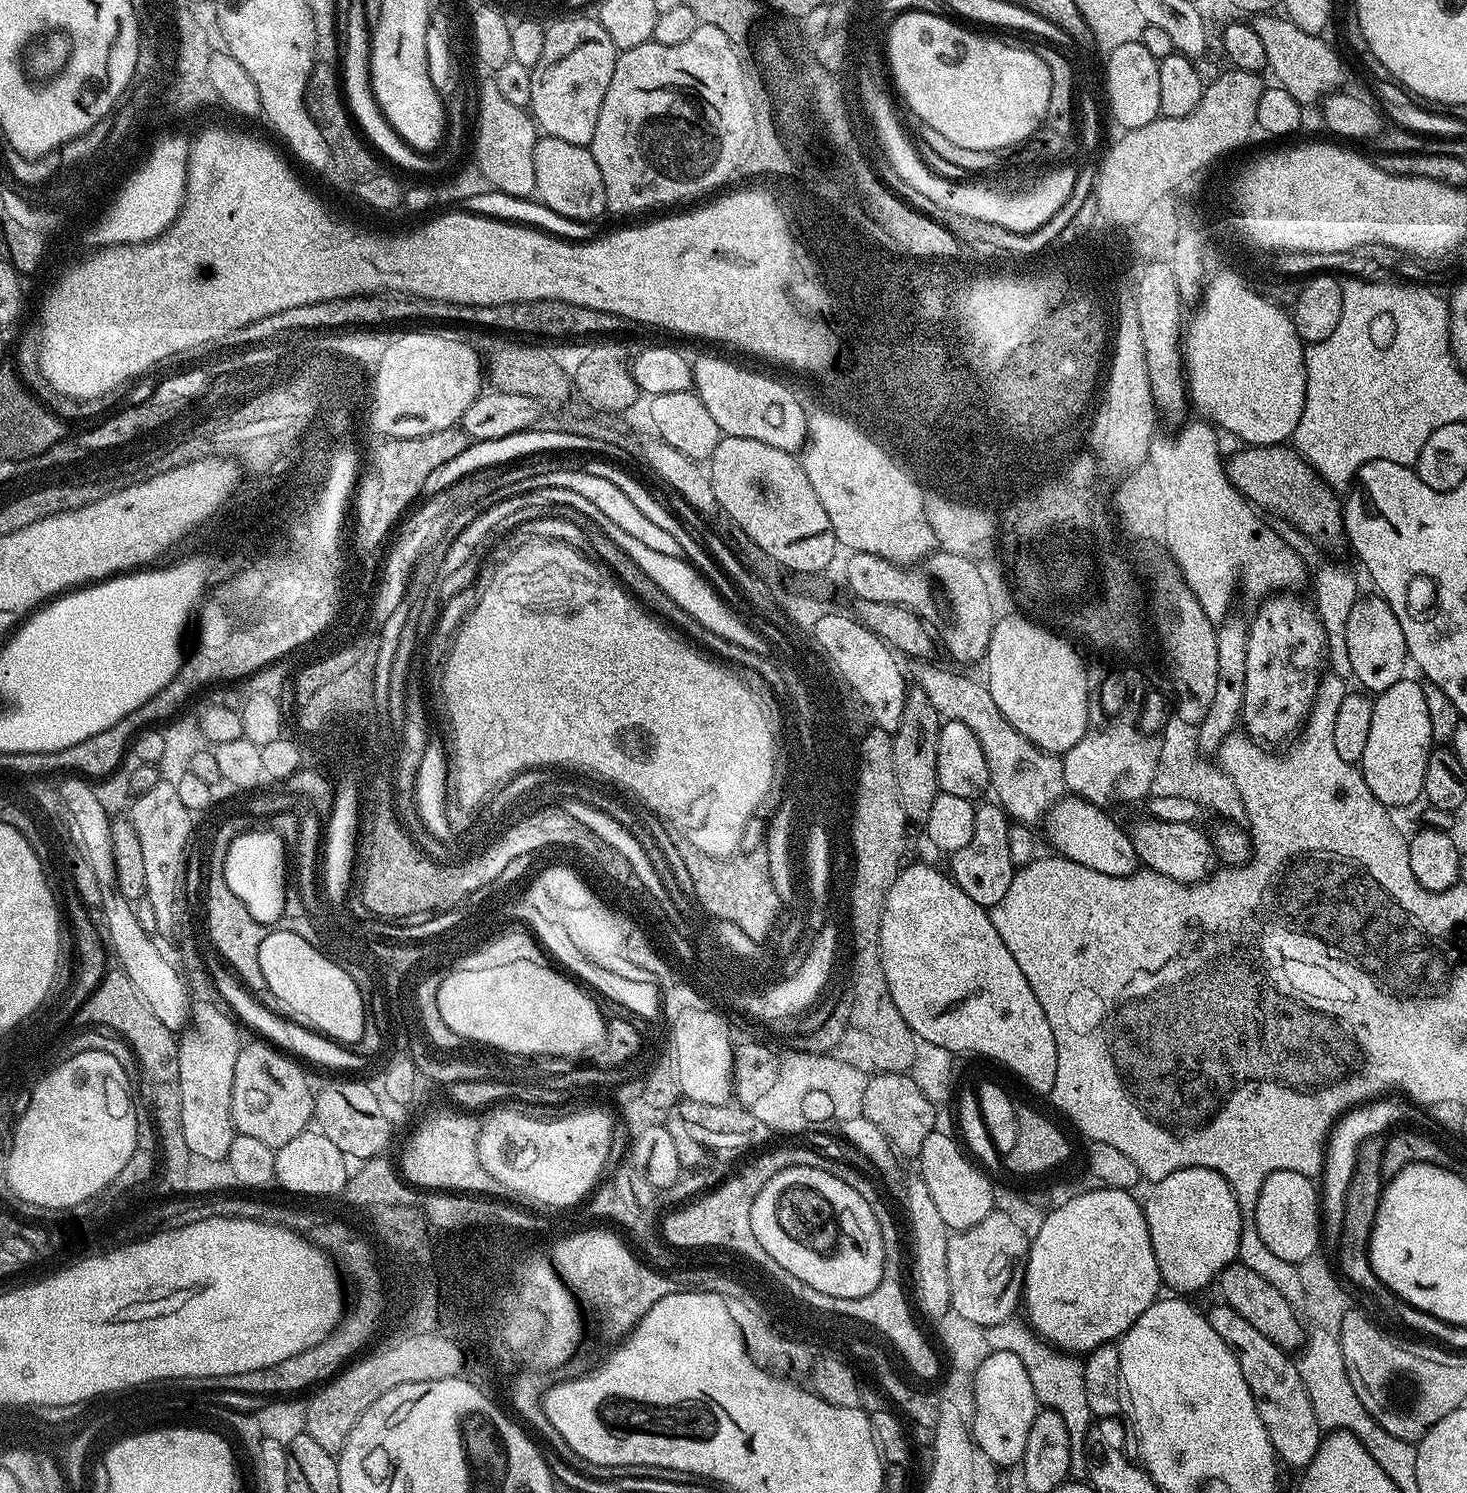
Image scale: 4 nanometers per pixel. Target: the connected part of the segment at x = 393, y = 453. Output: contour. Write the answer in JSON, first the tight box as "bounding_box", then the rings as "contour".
{"bounding_box":[350,426,470,549],"contour":[[[456,426],[451,432],[442,432],[438,436],[401,440],[384,438],[376,443],[380,444],[369,450],[368,461],[364,460],[359,469],[351,498],[350,520],[352,524],[356,523],[356,533],[353,536],[351,533],[350,540],[352,538],[351,543],[359,549],[380,548],[389,539],[401,517],[417,503],[416,495],[425,491],[434,470],[462,454],[470,445],[470,437],[463,428]]]}

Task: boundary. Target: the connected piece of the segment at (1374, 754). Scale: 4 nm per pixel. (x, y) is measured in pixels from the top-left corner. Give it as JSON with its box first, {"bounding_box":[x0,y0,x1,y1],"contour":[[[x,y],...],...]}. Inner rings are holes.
{"bounding_box":[1358,678,1434,810],"contour":[[[1405,678],[1394,682],[1394,686],[1382,690],[1372,700],[1370,734],[1366,737],[1366,750],[1362,750],[1358,765],[1374,798],[1389,810],[1404,808],[1423,797],[1426,762],[1434,747],[1425,685],[1416,680]]]}

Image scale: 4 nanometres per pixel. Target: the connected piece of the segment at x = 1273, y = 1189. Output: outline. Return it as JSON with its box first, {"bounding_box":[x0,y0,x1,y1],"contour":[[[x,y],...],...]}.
{"bounding_box":[1254,1170,1322,1266],"contour":[[[1278,1170],[1270,1174],[1266,1182],[1262,1182],[1254,1219],[1258,1238],[1262,1238],[1270,1254],[1282,1258],[1287,1264],[1299,1266],[1316,1254],[1322,1244],[1321,1193],[1311,1176],[1303,1176],[1294,1170]]]}

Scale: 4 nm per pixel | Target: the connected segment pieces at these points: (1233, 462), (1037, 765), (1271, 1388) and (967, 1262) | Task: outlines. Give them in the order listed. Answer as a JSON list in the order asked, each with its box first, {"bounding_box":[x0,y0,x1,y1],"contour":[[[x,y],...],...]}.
[{"bounding_box":[1226,444,1344,540],"contour":[[[1278,444],[1244,446],[1227,461],[1226,471],[1230,482],[1244,495],[1245,500],[1265,513],[1273,512],[1274,515],[1296,524],[1302,535],[1313,536],[1316,540],[1336,540],[1344,536],[1344,513],[1341,501],[1336,501],[1337,493],[1296,453],[1295,448]]]},{"bounding_box":[910,662,1065,825],"contour":[[[916,662],[911,666],[910,680],[920,688],[940,713],[944,720],[966,722],[970,730],[982,742],[982,752],[986,754],[988,783],[991,791],[996,791],[995,799],[1013,821],[1022,824],[1039,825],[1047,817],[1055,804],[1065,799],[1064,761],[1059,755],[1043,752],[1034,742],[1030,742],[998,710],[994,698],[990,698],[987,683],[959,676],[951,667],[939,668],[936,662]]]},{"bounding_box":[1206,1302,1322,1470],"contour":[[[1218,1302],[1212,1309],[1207,1309],[1206,1315],[1210,1326],[1214,1326],[1218,1333],[1218,1338],[1222,1338],[1222,1342],[1230,1346],[1234,1358],[1238,1358],[1238,1366],[1242,1366],[1246,1386],[1250,1386],[1250,1394],[1254,1394],[1262,1426],[1266,1426],[1266,1434],[1270,1434],[1270,1442],[1277,1457],[1297,1470],[1307,1468],[1320,1445],[1322,1429],[1314,1418],[1310,1394],[1306,1394],[1306,1386],[1302,1386],[1297,1361],[1257,1327],[1250,1326],[1238,1311],[1225,1302]]]},{"bounding_box":[946,1210,1030,1330],"contour":[[[993,1210],[986,1218],[982,1218],[978,1226],[949,1235],[946,1260],[949,1262],[950,1290],[952,1291],[951,1311],[968,1318],[972,1324],[979,1325],[985,1330],[991,1329],[994,1324],[1011,1321],[1022,1304],[1024,1265],[1028,1262],[1029,1247],[1030,1236],[1023,1232],[1022,1226],[1014,1216],[1008,1216],[997,1210]]]}]

